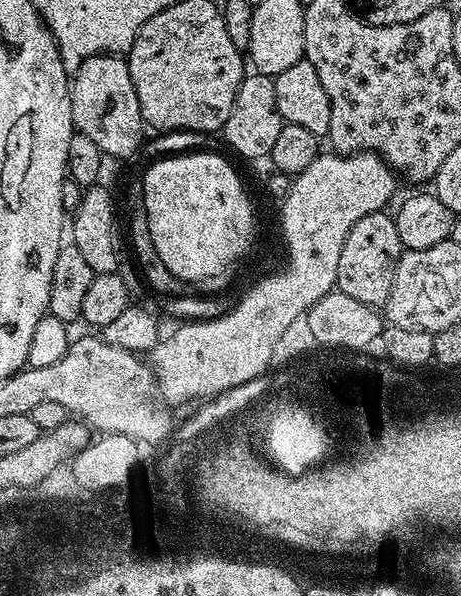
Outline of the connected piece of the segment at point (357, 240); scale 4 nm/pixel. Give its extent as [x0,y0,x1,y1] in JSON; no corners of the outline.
[337,213,403,307]

